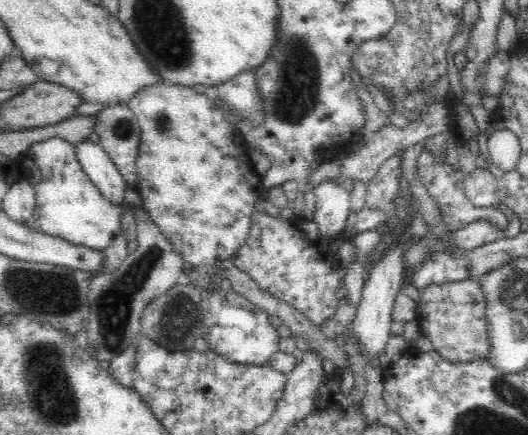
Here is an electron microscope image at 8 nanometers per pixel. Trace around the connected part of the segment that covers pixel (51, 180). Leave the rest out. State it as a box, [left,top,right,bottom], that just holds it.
[23,137,125,250]

